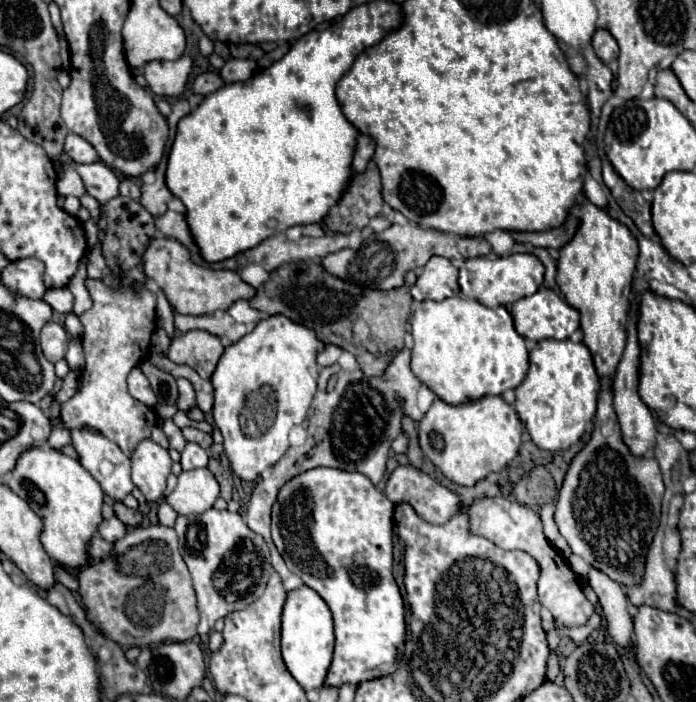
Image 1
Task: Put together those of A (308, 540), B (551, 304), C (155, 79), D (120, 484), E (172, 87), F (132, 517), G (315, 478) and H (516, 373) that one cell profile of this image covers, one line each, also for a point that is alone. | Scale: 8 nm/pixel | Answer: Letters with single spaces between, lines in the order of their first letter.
A G
B
C E
D
F
H

